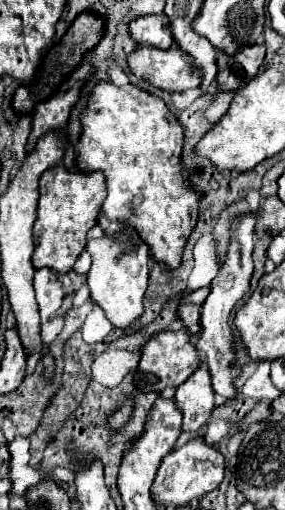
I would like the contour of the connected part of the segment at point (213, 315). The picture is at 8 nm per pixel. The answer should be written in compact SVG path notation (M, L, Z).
M245 215L245 217L237 217L235 219L233 235L231 235L231 245L229 245L229 251L227 251L227 259L225 259L223 267L219 269L217 277L213 279L211 293L205 299L203 309L201 309L203 331L199 333L197 349L207 359L207 367L209 367L211 381L213 381L213 389L221 397L225 397L227 401L239 397L239 391L235 387L235 379L241 375L241 371L235 365L235 343L233 343L233 329L229 325L229 317L231 317L231 311L235 309L235 305L249 291L249 281L251 281L251 275L253 275L251 253L253 253L253 245L255 245L255 237L253 237L255 223L257 223L255 215Z

